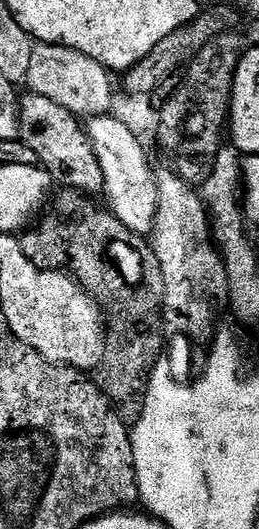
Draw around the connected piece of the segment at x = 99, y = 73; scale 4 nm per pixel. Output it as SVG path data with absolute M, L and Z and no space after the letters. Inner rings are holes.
M38 43L32 49L32 65L28 65L25 86L33 94L48 97L48 101L56 101L56 105L64 105L64 109L68 109L73 115L89 121L98 115L111 114L112 108L106 103L106 99L108 93L116 91L104 91L104 77L112 77L111 72L101 67L92 57L73 51L70 47L57 47L55 43Z

